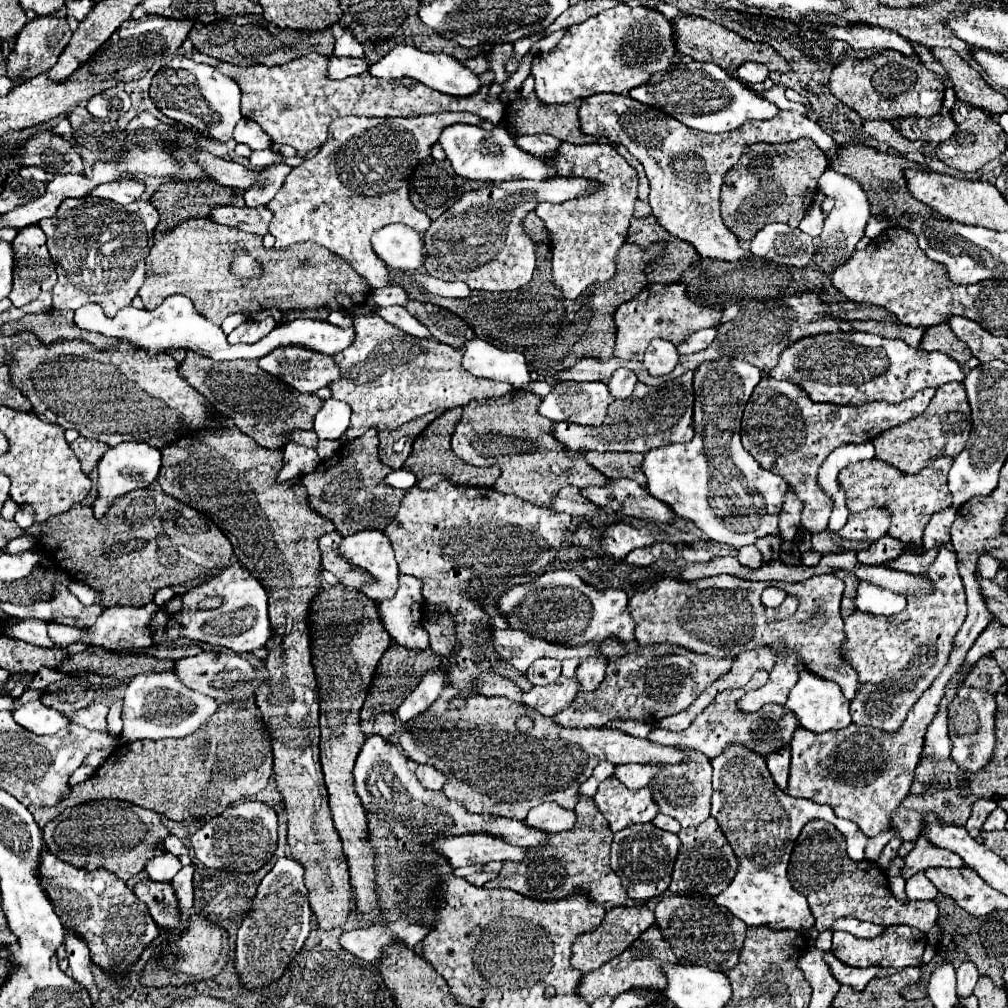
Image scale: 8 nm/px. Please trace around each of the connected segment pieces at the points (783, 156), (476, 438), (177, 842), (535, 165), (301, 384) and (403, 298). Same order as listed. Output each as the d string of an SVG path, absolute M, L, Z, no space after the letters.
M809 139L779 145L755 143L745 147L739 163L733 165L723 177L723 223L735 237L739 237L739 241L751 241L763 225L775 221L787 223L793 229L799 227L817 193L817 179L825 173L825 169L827 157Z
M513 389L499 399L487 401L471 401L463 407L461 421L451 437L453 453L469 465L491 467L497 465L501 469L501 477L493 485L499 493L511 493L521 497L523 501L531 501L541 507L549 507L553 495L565 487L585 487L585 485L603 485L607 477L597 473L585 459L583 453L577 457L569 457L561 443L549 437L551 421L545 421L537 413L537 405L541 397L527 393L523 389Z
M169 835L167 839L165 839L165 849L169 851L169 853L173 853L173 855L177 855L177 857L183 857L183 855L189 855L189 849L183 845L183 841L181 839L177 839L175 835Z
M449 125L439 135L439 145L443 147L453 171L465 179L503 183L513 179L547 179L553 173L553 169L549 169L543 159L537 159L523 149L517 149L517 145L513 145L513 135L503 127L487 131L477 125Z
M297 347L277 349L277 353L269 353L269 357L263 357L257 365L301 393L315 393L341 375L337 365L333 365L333 357L321 357L319 353Z
M385 287L378 289L368 295L368 305L375 311L378 307L387 307L391 305L405 305L409 301L405 289L401 287Z

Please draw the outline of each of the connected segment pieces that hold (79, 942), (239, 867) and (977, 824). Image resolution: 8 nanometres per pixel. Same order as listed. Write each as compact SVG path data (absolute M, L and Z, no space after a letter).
M73 933L65 935L65 949L69 955L69 969L71 969L71 977L89 991L89 997L93 1001L93 1005L97 1005L99 999L99 989L93 981L93 973L91 973L91 957L89 957L89 949L85 945L83 939L79 939Z
M245 801L225 809L221 815L205 821L191 837L195 857L209 869L225 869L237 873L255 873L271 861L277 849L277 813L261 801Z
M979 799L973 803L973 811L969 817L969 821L965 823L965 829L971 831L971 829L981 829L985 819L991 815L991 811L997 807L995 801L985 801L985 799Z

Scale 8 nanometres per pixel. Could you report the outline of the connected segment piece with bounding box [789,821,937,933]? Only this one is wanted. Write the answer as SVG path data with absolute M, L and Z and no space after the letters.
M811 821L803 827L789 861L789 881L795 891L805 895L815 915L815 929L827 931L839 917L855 917L875 925L909 925L927 933L937 921L935 901L909 901L901 905L885 879L885 873L873 861L851 861L845 839L827 821Z

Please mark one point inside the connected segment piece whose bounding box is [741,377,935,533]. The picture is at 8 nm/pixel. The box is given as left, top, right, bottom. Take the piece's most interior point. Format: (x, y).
(791, 436)

